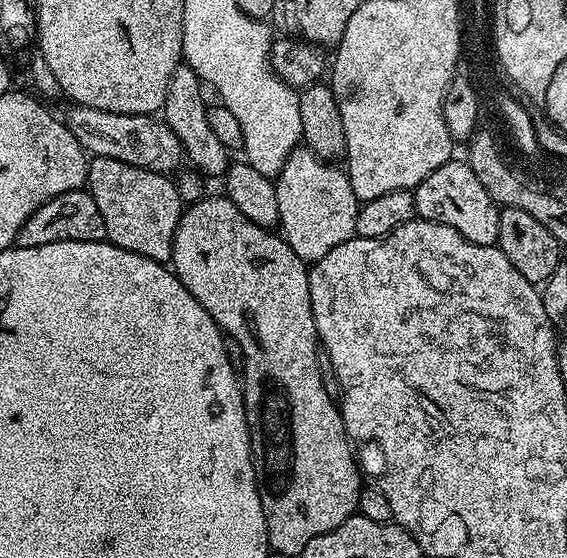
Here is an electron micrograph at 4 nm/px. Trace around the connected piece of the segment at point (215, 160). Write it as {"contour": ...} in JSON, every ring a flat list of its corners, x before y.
{"contour":[[177,67,172,73,172,80,168,83,168,92,164,96,162,120,180,140,183,155,187,163,188,160,192,163,189,165,193,169,199,170,205,177,223,177,230,167,230,159,228,160,230,150,210,130,205,105,200,105,199,88,202,88,202,81,192,68]]}

